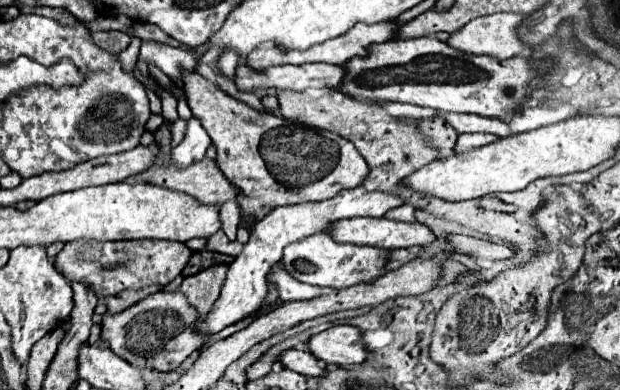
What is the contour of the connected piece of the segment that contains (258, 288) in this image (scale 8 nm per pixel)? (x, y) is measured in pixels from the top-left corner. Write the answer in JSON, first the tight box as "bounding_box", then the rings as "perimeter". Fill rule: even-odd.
{"bounding_box":[198,187,404,335],"perimeter":[[[358,187],[342,191],[336,197],[320,203],[286,205],[282,209],[274,209],[270,215],[266,215],[262,221],[254,225],[254,231],[250,235],[250,241],[244,245],[244,251],[230,263],[230,273],[222,287],[222,297],[218,299],[218,305],[214,305],[214,309],[198,321],[198,329],[206,335],[218,333],[224,327],[250,315],[254,309],[258,309],[262,297],[266,297],[266,275],[272,269],[272,265],[280,261],[286,245],[310,237],[314,233],[320,233],[322,229],[328,229],[334,221],[352,217],[384,217],[390,209],[396,209],[400,205],[404,205],[404,199],[398,197],[396,193],[368,191],[364,187]]]}

